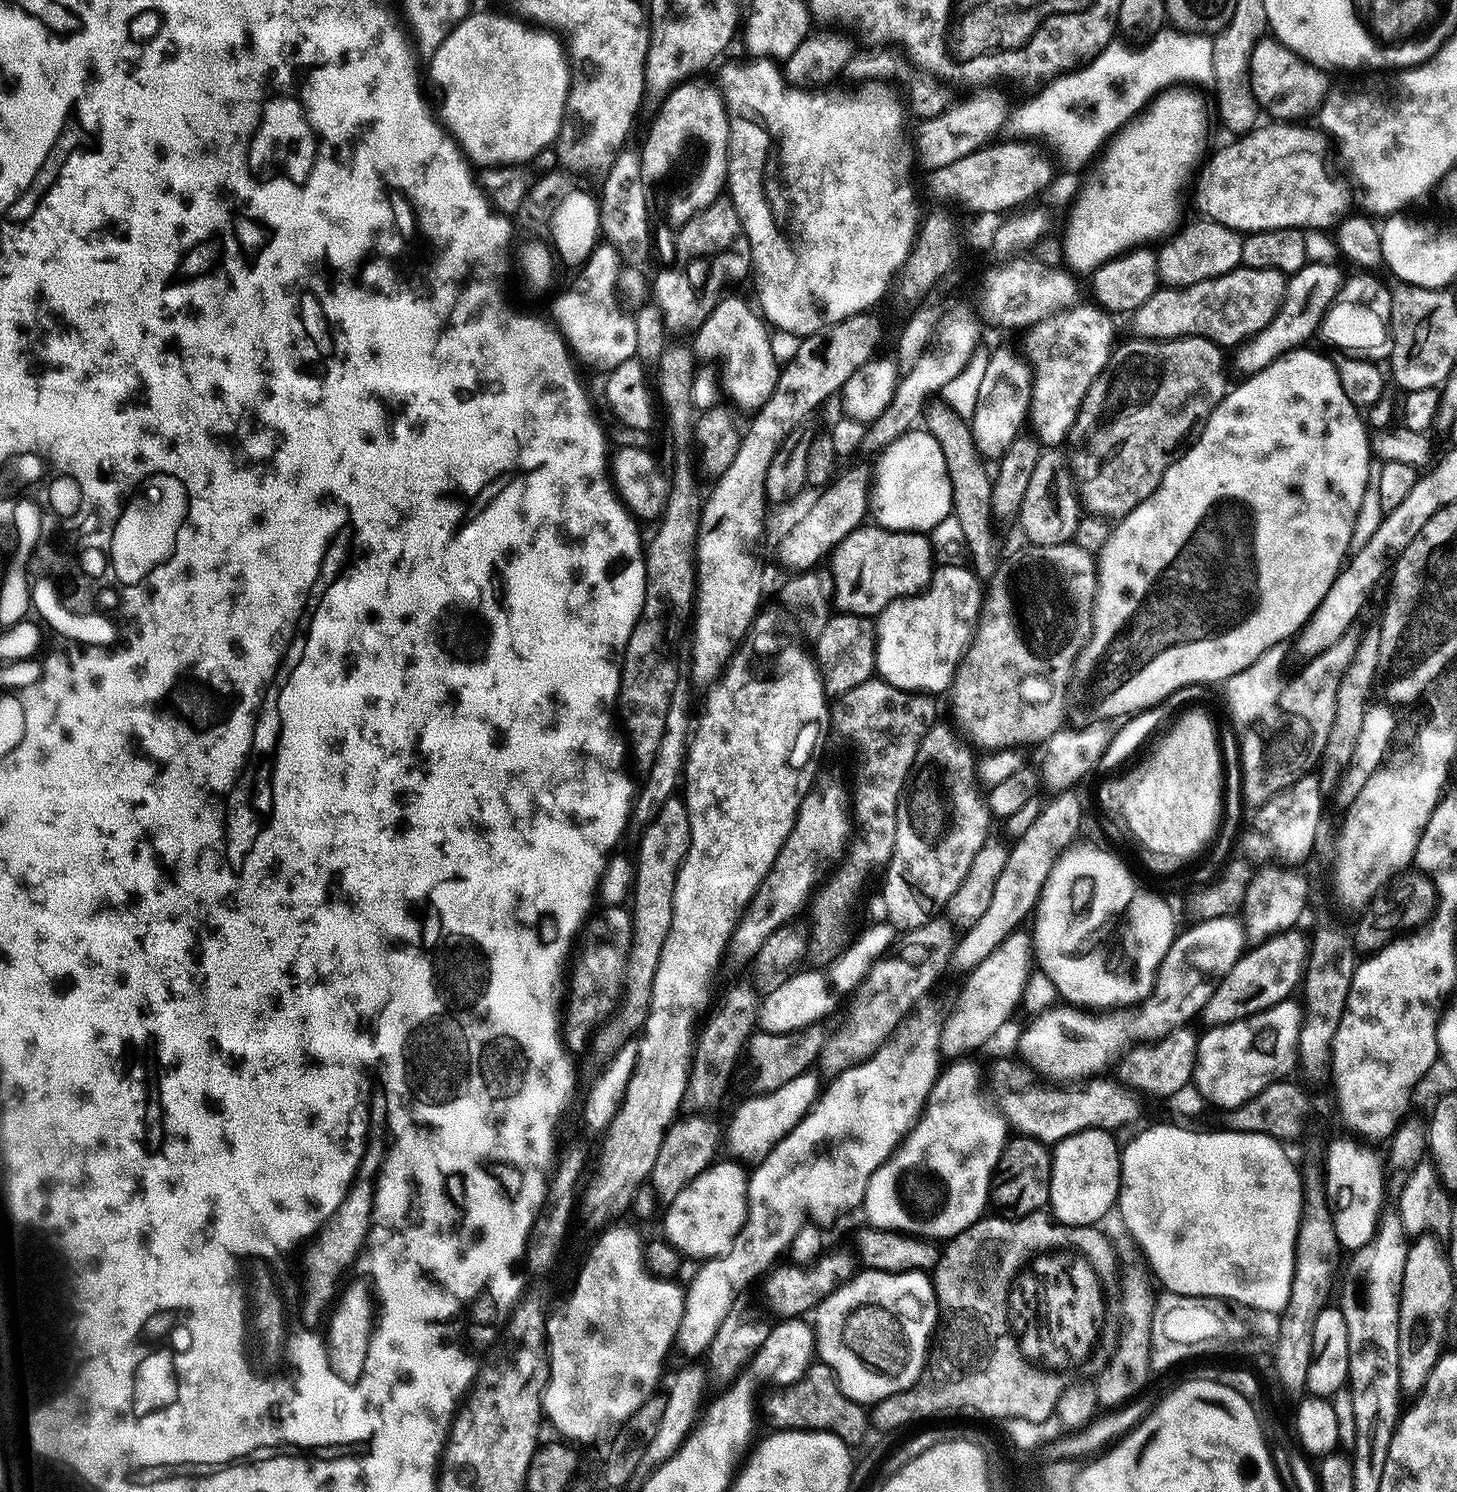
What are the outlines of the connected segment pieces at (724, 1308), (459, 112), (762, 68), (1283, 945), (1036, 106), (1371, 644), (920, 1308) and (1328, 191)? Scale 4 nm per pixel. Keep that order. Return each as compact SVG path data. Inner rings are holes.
M921 1003L909 1012L892 1037L874 1055L831 1077L798 1126L794 1126L790 1134L783 1136L765 1154L763 1160L753 1167L756 1169L751 1169L748 1177L748 1213L738 1238L734 1238L734 1246L730 1246L726 1254L703 1261L697 1267L700 1269L696 1277L686 1284L682 1326L678 1328L675 1342L675 1347L688 1355L685 1357L698 1358L707 1351L710 1342L714 1342L714 1334L718 1334L718 1326L722 1326L722 1318L726 1318L734 1302L741 1299L743 1292L740 1291L756 1276L764 1271L767 1273L781 1259L779 1256L789 1251L791 1240L801 1235L800 1223L804 1220L804 1212L816 1224L832 1224L839 1216L855 1208L857 1211L863 1205L870 1176L892 1157L908 1131L916 1125L930 1090L942 1071L940 1035L946 1016L928 1003Z
M469 11L468 16L462 22L458 22L458 26L454 26L454 30L450 30L450 34L446 34L446 38L442 42L442 46L438 46L438 50L427 61L426 72L432 75L432 80L436 84L444 84L440 88L440 108L438 104L438 116L445 128L454 139L460 151L468 157L473 165L480 168L496 168L499 164L522 164L527 165L529 162L535 161L536 155L543 148L551 148L555 145L556 135L560 133L560 127L564 121L564 107L566 106L566 98L568 97L568 88L572 85L572 74L568 63L568 53L565 45L562 43L561 37L551 30L545 30L531 22L525 22L515 15L504 12L476 12Z
M744 58L744 61L742 61L742 62L741 62L741 64L724 64L724 65L723 65L723 64L724 64L724 63L721 63L721 64L720 64L720 65L719 65L719 68L720 68L720 67L721 67L721 68L720 68L720 80L719 80L719 79L718 79L718 87L719 87L719 89L720 89L720 93L721 93L721 94L722 94L722 98L723 98L723 99L724 99L724 105L725 105L725 106L726 106L726 110L727 110L727 111L728 111L728 179L727 179L727 181L726 181L726 192L727 192L727 195L728 195L728 196L729 196L729 197L730 197L730 199L731 199L731 202L732 202L732 204L733 204L733 206L734 206L734 207L735 207L735 208L736 208L736 210L737 210L737 216L738 216L738 218L739 218L739 219L740 219L740 222L741 222L741 230L742 230L742 231L743 231L743 232L744 232L744 237L745 237L745 238L746 238L746 239L748 239L748 240L749 240L749 248L750 248L750 254L751 254L751 256L752 256L752 257L751 257L751 276L750 276L750 280L753 280L753 282L754 282L754 283L756 283L756 300L757 300L757 301L756 301L756 300L755 300L755 303L756 303L756 304L757 304L757 305L758 305L758 311L759 311L759 313L760 313L760 315L761 315L761 316L763 316L763 317L764 317L764 319L765 319L765 321L767 321L767 323L768 323L768 324L769 324L769 325L771 325L771 327L772 327L772 328L773 328L773 329L775 329L775 331L776 331L776 328L777 328L777 330L778 330L778 331L780 331L780 332L789 332L789 334L790 334L790 335L792 335L792 336L796 336L796 337L795 337L795 338L803 338L803 337L805 337L805 336L813 336L813 334L814 334L814 333L815 333L815 332L820 332L820 331L821 331L821 330L823 330L823 328L829 328L829 326L831 326L831 325L832 325L832 324L837 324L837 323L838 323L838 322L842 322L842 321L843 321L843 320L845 320L845 319L846 319L846 318L850 318L850 317L851 317L851 316L856 316L856 315L858 315L858 314L859 314L859 312L867 312L867 311L869 311L869 310L872 310L872 309L875 309L875 307L874 307L874 306L875 306L875 304L876 304L876 303L878 303L878 302L879 302L879 300L880 300L880 299L882 299L882 298L883 298L883 296L884 296L884 295L886 295L886 294L887 294L887 292L888 292L888 288L889 288L889 292L890 292L890 289L891 289L891 288L892 288L892 287L893 287L893 284L894 284L894 281L895 281L895 280L896 280L896 279L897 279L897 277L899 277L899 274L900 274L900 268L901 268L901 266L902 266L902 265L903 265L903 264L904 264L904 263L905 263L905 262L906 262L906 258L907 258L907 257L908 257L908 256L909 256L909 255L910 255L910 253L911 253L911 252L912 252L912 244L913 244L913 243L914 243L914 241L916 241L916 232L917 232L917 230L918 230L918 229L920 229L920 222L921 222L921 219L922 219L922 211L921 211L921 212L920 212L920 200L919 200L919 198L918 198L918 197L916 197L916 184L915 184L915 182L914 182L914 181L912 181L912 160L913 160L913 164L914 164L914 144L913 144L913 141L912 141L912 140L911 140L911 139L910 139L910 136L909 136L909 133L908 133L908 136L907 136L907 134L906 134L906 133L904 133L904 112L905 112L905 116L906 116L906 104L905 104L905 101L904 101L904 100L903 100L903 99L902 99L902 96L901 96L901 93L900 93L900 92L899 92L899 91L897 91L897 89L896 89L896 88L895 88L895 87L893 87L893 85L892 85L892 84L891 84L891 83L888 83L888 82L885 82L885 81L882 81L882 80L865 80L865 81L863 81L863 82L860 82L860 83L857 83L857 84L856 84L856 85L855 85L855 87L853 87L853 88L856 88L856 89L854 89L854 90L853 90L853 92L851 92L851 90L850 90L850 89L848 89L848 88L830 88L830 87L834 87L834 86L828 86L828 87L825 87L825 88L823 88L823 87L820 87L820 86L797 86L797 85L794 85L794 84L789 84L789 82L788 82L788 80L787 80L787 78L785 78L785 77L784 77L784 73L783 73L783 71L782 71L782 68L781 68L781 65L780 65L780 64L779 64L779 63L777 63L777 61L775 61L775 60L765 60L765 59L763 59L763 58Z
M1295 928L1279 932L1278 935L1259 941L1247 949L1223 976L1214 994L1207 1000L1200 1015L1201 1021L1204 1020L1207 1027L1222 1026L1289 999L1304 979L1309 947L1309 937L1303 936L1300 930Z
M1168 26L1141 44L1144 44L1141 48L1119 42L1107 44L1096 56L1072 71L1053 76L1039 89L1041 92L1037 96L1011 111L1007 131L1016 138L1043 142L1058 160L1060 155L1061 162L1070 171L1076 172L1088 163L1089 167L1120 129L1140 116L1146 105L1162 92L1173 86L1204 84L1213 79L1214 44L1207 35L1177 32Z
M1370 634L1363 635L1354 660L1350 662L1350 666L1342 676L1338 688L1334 722L1330 728L1329 740L1325 744L1324 755L1318 765L1320 786L1325 793L1332 794L1332 791L1336 792L1340 788L1343 774L1351 766L1354 746L1357 745L1358 733L1361 732L1362 718L1365 717L1368 705L1373 699L1372 687L1376 684L1376 675L1379 677L1382 672L1381 653L1382 647L1380 647L1379 638L1370 636Z
M871 1270L857 1271L852 1279L848 1280L841 1288L834 1290L834 1294L830 1294L823 1300L814 1310L814 1331L816 1334L815 1355L818 1357L819 1363L830 1366L830 1370L836 1376L838 1386L842 1390L842 1394L846 1394L848 1398L857 1404L870 1406L882 1398L890 1398L890 1394L900 1392L900 1386L914 1386L914 1382L922 1374L924 1365L928 1358L928 1349L933 1333L936 1331L936 1324L939 1318L940 1307L936 1301L936 1291L932 1285L932 1278L926 1272L873 1272ZM872 1296L902 1296L902 1304L910 1304L912 1306L912 1316L918 1316L918 1332L920 1332L920 1340L918 1344L914 1342L912 1346L912 1356L908 1358L908 1370L904 1370L902 1376L898 1376L892 1384L882 1384L880 1390L872 1390L870 1386L854 1386L850 1384L854 1380L854 1364L848 1360L848 1350L840 1346L840 1336L838 1336L838 1324L842 1322L842 1312L846 1312L848 1304L856 1304L856 1300L866 1302L872 1300Z
M1268 122L1265 128L1260 127L1253 127L1240 134L1245 136L1240 136L1233 144L1218 149L1212 157L1209 155L1199 165L1194 176L1196 208L1200 211L1197 213L1205 220L1213 220L1241 234L1279 228L1331 229L1345 215L1346 196L1342 185L1328 180L1319 150L1308 141L1303 130L1295 123Z

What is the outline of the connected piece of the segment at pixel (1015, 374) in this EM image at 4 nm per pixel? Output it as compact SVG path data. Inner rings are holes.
M996 348L987 353L986 371L978 385L978 402L970 417L975 448L989 461L997 461L1020 434L1032 406L1032 365L1012 348Z

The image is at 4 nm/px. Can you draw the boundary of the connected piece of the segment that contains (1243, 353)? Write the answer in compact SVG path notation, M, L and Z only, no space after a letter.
M1309 262L1302 266L1302 270L1291 273L1287 277L1284 289L1284 301L1270 321L1258 335L1235 349L1236 368L1240 374L1261 372L1270 362L1274 362L1283 352L1290 352L1294 348L1307 345L1311 336L1317 335L1322 318L1326 310L1340 293L1340 287L1346 279L1345 273L1340 273L1336 264L1315 264Z

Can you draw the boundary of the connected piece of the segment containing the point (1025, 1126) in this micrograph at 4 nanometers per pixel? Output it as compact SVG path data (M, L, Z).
M1016 1064L994 1069L992 1084L1004 1119L1021 1136L1032 1136L1044 1145L1056 1146L1079 1131L1091 1128L1117 1130L1134 1123L1140 1116L1141 1097L1115 1079L1088 1078L1071 1086L1061 1086L1045 1082L1031 1068Z

